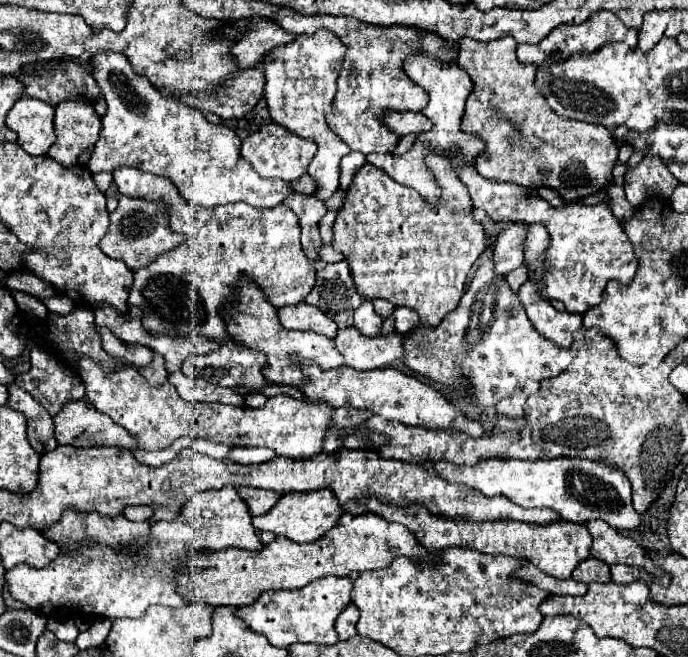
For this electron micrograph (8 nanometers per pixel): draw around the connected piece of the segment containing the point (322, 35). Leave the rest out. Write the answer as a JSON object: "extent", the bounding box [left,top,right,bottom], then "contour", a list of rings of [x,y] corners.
{"extent":[264,31,350,201],"contour":[[[316,31],[314,37],[300,35],[292,43],[282,45],[272,53],[274,61],[264,63],[264,97],[270,117],[274,123],[286,127],[290,133],[316,143],[318,151],[308,165],[308,175],[318,181],[318,191],[314,191],[314,197],[326,201],[338,191],[340,161],[344,155],[350,153],[350,147],[346,147],[346,143],[342,143],[342,139],[338,139],[338,135],[334,135],[326,123],[326,113],[330,111],[336,93],[338,61],[344,57],[346,47],[330,31]]]}

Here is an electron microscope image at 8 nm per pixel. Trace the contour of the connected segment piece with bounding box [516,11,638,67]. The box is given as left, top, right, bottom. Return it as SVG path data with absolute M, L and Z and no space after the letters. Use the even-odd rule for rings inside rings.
M600 11L600 13L594 13L594 17L590 17L590 21L582 23L582 25L556 27L546 39L542 39L542 43L536 43L536 45L518 43L516 45L516 53L518 53L518 61L524 63L524 65L530 63L530 65L536 65L536 67L544 67L544 65L550 65L550 63L556 63L556 61L564 61L564 59L568 59L572 55L578 55L578 53L598 51L598 47L602 47L606 43L612 43L612 41L622 41L628 47L636 49L638 31L636 29L628 29L618 19L618 15L614 15L612 11Z

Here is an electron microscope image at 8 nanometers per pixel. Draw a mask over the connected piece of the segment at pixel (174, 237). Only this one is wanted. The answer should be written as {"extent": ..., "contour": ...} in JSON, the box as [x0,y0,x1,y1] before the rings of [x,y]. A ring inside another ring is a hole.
{"extent":[100,197,186,271],"contour":[[[120,197],[116,211],[110,213],[110,227],[108,227],[108,233],[100,239],[100,249],[112,259],[122,259],[132,271],[150,265],[156,257],[178,247],[186,239],[182,233],[170,231],[166,215],[168,213],[162,203]]]}

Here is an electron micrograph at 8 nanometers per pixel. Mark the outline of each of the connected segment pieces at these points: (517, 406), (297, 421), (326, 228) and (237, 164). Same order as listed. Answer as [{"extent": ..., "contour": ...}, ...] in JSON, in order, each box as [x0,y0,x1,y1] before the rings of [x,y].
[{"extent":[496,381,540,417],"contour":[[[530,381],[524,389],[518,389],[518,391],[514,391],[514,395],[502,399],[496,405],[496,411],[506,417],[524,417],[524,401],[532,395],[534,389],[538,391],[538,387],[540,387],[538,381]]]},{"extent":[78,359,330,459],"contour":[[[90,359],[78,361],[78,373],[86,387],[86,399],[114,423],[128,429],[148,451],[160,451],[172,445],[178,437],[200,437],[228,447],[270,447],[282,457],[306,459],[322,451],[322,439],[326,427],[330,427],[330,405],[308,405],[288,395],[276,395],[260,409],[246,405],[220,405],[220,403],[190,403],[178,395],[178,391],[164,383],[162,387],[150,387],[136,369],[118,369],[104,375],[102,367]]]},{"extent":[320,211,336,243],"contour":[[[328,211],[326,217],[320,221],[320,235],[322,235],[324,243],[332,243],[332,225],[334,225],[334,219],[336,219],[336,213]]]},{"extent":[86,53,288,207],"contour":[[[98,53],[92,57],[94,63],[94,79],[102,89],[102,97],[106,99],[108,111],[102,117],[102,131],[100,139],[86,163],[86,167],[96,173],[112,173],[118,167],[136,167],[154,175],[168,177],[178,191],[194,205],[200,207],[218,207],[226,203],[238,203],[244,201],[252,207],[274,207],[282,203],[282,199],[288,195],[288,183],[282,179],[262,179],[254,169],[248,167],[248,163],[240,155],[240,139],[236,133],[226,125],[214,125],[204,119],[204,115],[180,103],[172,95],[162,95],[158,89],[150,85],[146,77],[140,77],[132,71],[128,59],[120,53]]]}]

